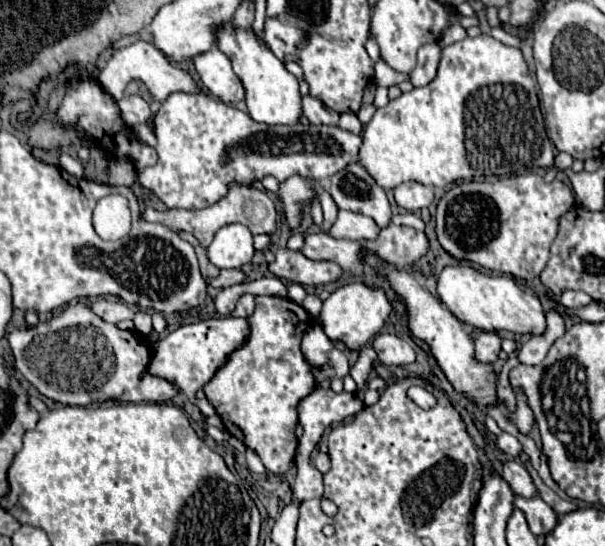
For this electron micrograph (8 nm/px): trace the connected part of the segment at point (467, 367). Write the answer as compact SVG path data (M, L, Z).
M366 253L366 265L378 269L380 273L384 273L390 283L392 283L392 289L402 297L406 309L408 309L408 323L410 323L410 331L414 337L418 339L424 339L430 347L432 347L432 353L440 365L440 369L446 373L448 381L458 389L458 391L464 391L470 399L476 399L480 401L482 405L488 405L496 399L496 375L492 371L492 365L486 365L486 363L480 363L474 359L474 343L472 339L468 337L468 333L464 331L464 323L458 321L440 301L436 301L426 289L422 289L420 281L408 271L408 269L396 269L372 255Z

